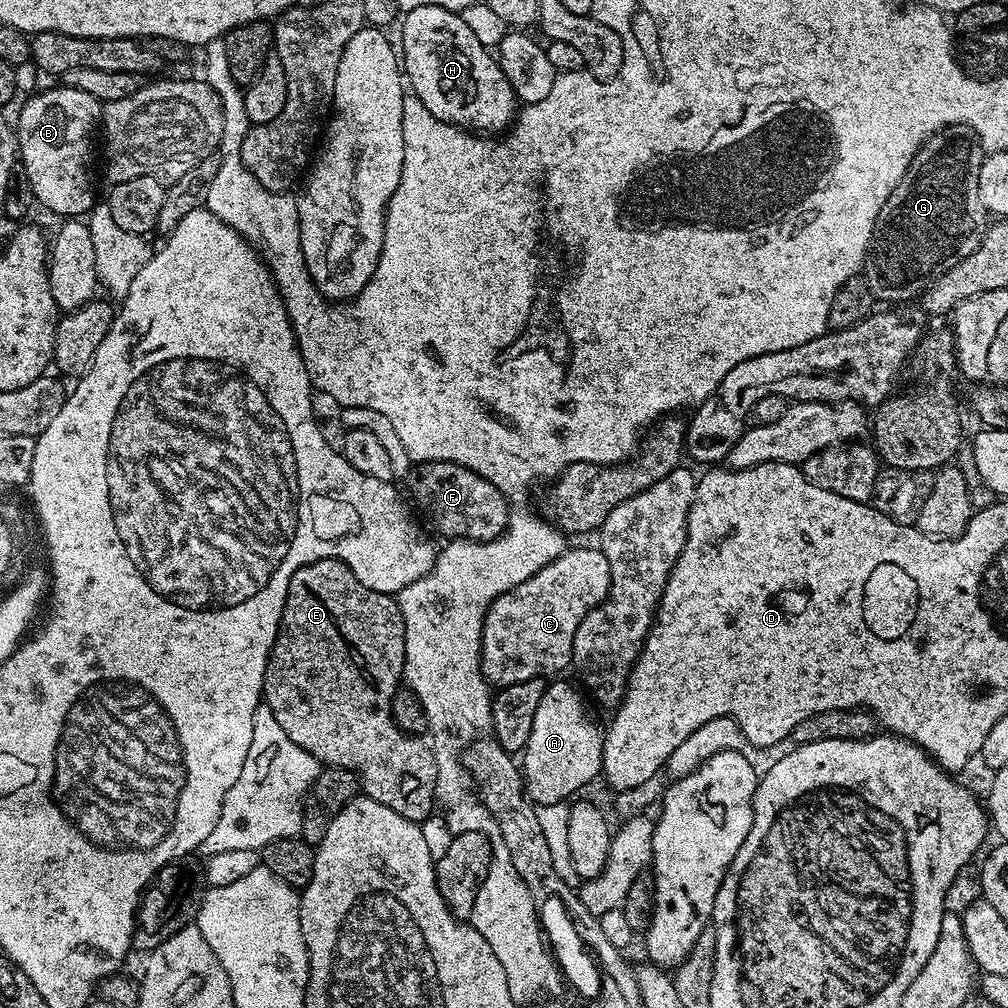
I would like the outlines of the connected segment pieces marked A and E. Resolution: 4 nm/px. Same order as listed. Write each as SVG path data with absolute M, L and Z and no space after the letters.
M558 681L545 687L530 738L520 756L525 795L538 806L567 801L568 796L597 779L603 771L603 731L592 724L581 694L572 685Z
M312 560L308 564L303 564L290 578L290 586L284 599L284 609L280 615L280 629L276 631L276 641L272 644L268 655L268 665L264 671L262 700L267 704L270 714L274 714L278 726L286 730L286 738L290 738L294 746L302 746L302 750L306 750L306 754L313 756L321 766L344 768L347 772L356 773L358 788L363 795L370 797L374 802L382 802L382 806L390 806L390 810L394 810L402 818L421 822L434 812L438 766L433 745L427 739L419 740L418 737L403 732L392 717L392 699L396 696L396 687L401 687L402 684L405 654L404 619L397 597L387 592L370 590L370 586L362 586L362 582L358 582L356 575L341 560Z

